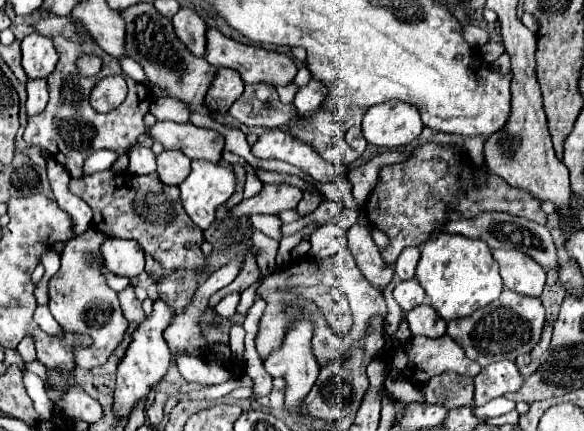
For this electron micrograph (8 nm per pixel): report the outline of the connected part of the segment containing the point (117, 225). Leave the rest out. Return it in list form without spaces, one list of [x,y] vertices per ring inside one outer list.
[[[103,170],[79,180],[71,180],[69,188],[91,206],[93,228],[101,230],[105,236],[137,240],[143,250],[151,254],[165,270],[203,266],[205,256],[199,248],[203,242],[203,230],[185,214],[179,186],[167,186],[161,180],[149,180],[147,176],[133,178],[131,174]]]

